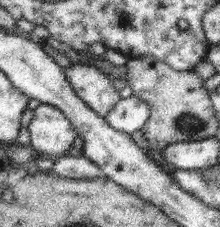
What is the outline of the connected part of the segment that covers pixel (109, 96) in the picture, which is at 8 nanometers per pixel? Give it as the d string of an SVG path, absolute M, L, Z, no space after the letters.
M73 64L64 70L77 95L107 120L107 114L114 111L120 99L109 75L88 64Z

